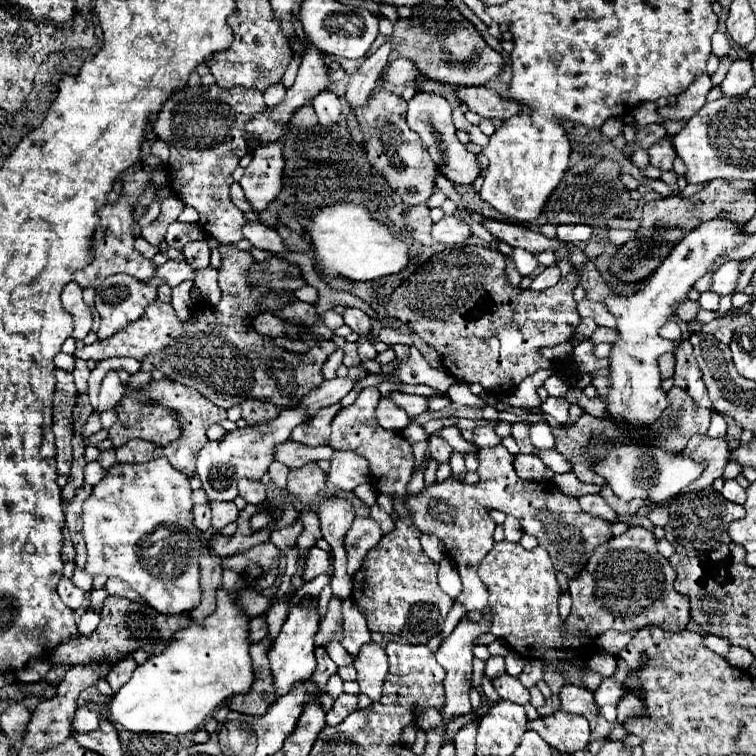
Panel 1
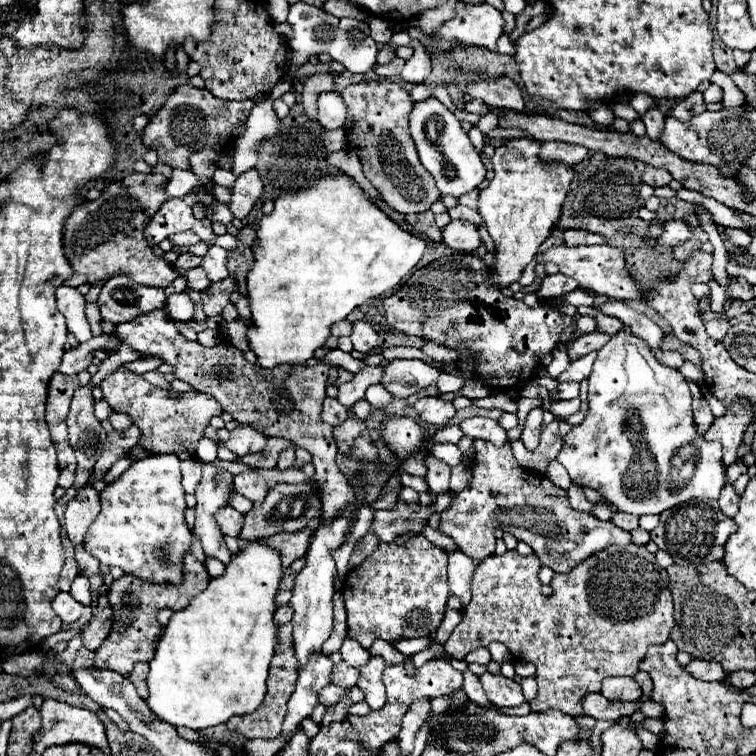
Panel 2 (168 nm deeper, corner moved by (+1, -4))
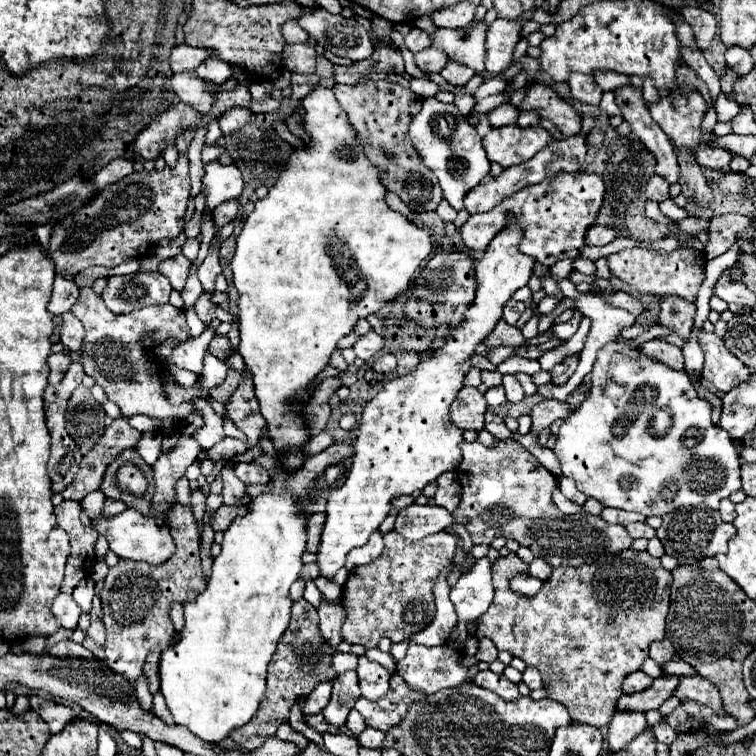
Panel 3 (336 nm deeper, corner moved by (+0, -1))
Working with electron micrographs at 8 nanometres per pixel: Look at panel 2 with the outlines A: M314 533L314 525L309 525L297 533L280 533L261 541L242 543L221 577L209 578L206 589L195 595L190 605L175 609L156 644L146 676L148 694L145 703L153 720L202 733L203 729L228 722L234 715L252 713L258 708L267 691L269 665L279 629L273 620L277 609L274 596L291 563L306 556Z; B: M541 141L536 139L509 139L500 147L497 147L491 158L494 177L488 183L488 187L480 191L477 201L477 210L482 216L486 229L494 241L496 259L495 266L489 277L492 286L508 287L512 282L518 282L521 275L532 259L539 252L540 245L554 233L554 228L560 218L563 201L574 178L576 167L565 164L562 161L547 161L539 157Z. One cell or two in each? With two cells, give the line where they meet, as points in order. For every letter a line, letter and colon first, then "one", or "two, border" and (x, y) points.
A: two, border (259, 541), (279, 552), (280, 565), (284, 572)
B: one

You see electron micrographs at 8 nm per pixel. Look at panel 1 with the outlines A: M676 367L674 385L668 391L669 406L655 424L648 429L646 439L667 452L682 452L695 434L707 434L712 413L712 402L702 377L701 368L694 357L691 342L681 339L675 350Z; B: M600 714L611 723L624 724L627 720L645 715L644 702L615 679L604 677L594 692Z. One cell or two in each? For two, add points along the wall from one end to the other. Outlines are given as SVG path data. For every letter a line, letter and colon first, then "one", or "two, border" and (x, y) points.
A: two, border (674, 385), (680, 386), (697, 404), (710, 410)
B: two, border (632, 692), (628, 692), (617, 702), (616, 721)

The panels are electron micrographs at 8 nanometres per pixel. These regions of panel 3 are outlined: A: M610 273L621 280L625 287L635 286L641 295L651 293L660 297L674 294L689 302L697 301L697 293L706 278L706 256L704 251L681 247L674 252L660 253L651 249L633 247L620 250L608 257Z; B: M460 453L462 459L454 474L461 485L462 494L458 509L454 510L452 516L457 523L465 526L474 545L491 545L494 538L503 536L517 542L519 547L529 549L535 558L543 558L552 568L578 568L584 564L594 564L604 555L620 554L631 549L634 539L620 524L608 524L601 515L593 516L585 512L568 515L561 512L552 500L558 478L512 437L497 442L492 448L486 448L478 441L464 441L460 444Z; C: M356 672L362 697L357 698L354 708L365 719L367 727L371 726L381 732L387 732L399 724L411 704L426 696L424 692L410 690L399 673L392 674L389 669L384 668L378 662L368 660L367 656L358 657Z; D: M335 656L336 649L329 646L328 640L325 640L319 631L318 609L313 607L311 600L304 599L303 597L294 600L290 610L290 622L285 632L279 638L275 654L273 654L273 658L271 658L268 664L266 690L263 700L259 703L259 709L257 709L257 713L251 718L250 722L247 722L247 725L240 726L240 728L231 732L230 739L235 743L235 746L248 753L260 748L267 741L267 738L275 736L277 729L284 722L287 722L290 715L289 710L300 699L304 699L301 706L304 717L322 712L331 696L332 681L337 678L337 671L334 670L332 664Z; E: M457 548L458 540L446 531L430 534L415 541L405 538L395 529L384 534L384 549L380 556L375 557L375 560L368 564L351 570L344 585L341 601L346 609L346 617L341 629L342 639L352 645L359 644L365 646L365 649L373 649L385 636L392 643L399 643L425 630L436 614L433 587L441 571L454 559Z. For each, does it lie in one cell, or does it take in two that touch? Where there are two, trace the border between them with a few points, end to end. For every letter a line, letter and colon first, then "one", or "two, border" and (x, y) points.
A: one
B: one
C: two, border (393, 674), (389, 680), (388, 690), (384, 694), (374, 699), (362, 697)
D: two, border (331, 681), (320, 682), (305, 699)
E: one

